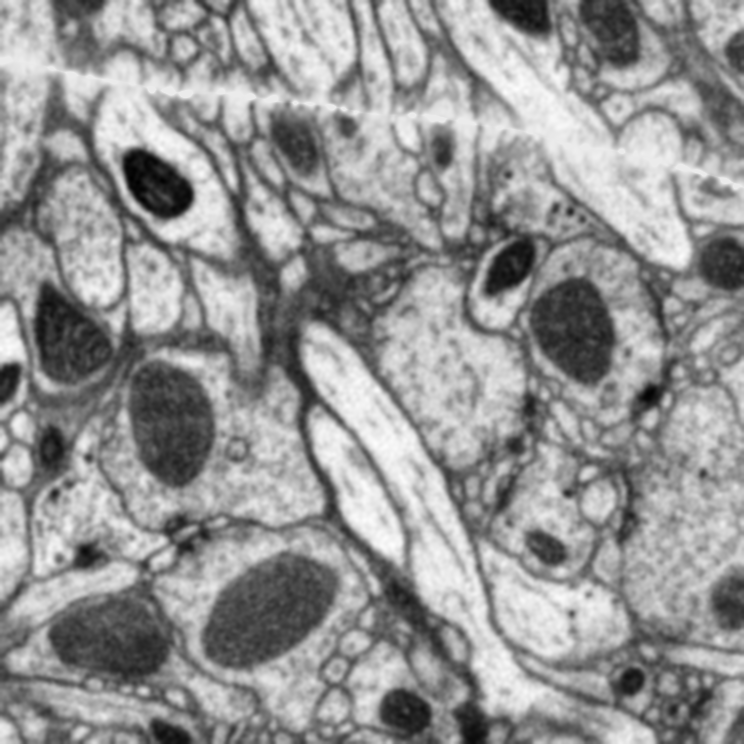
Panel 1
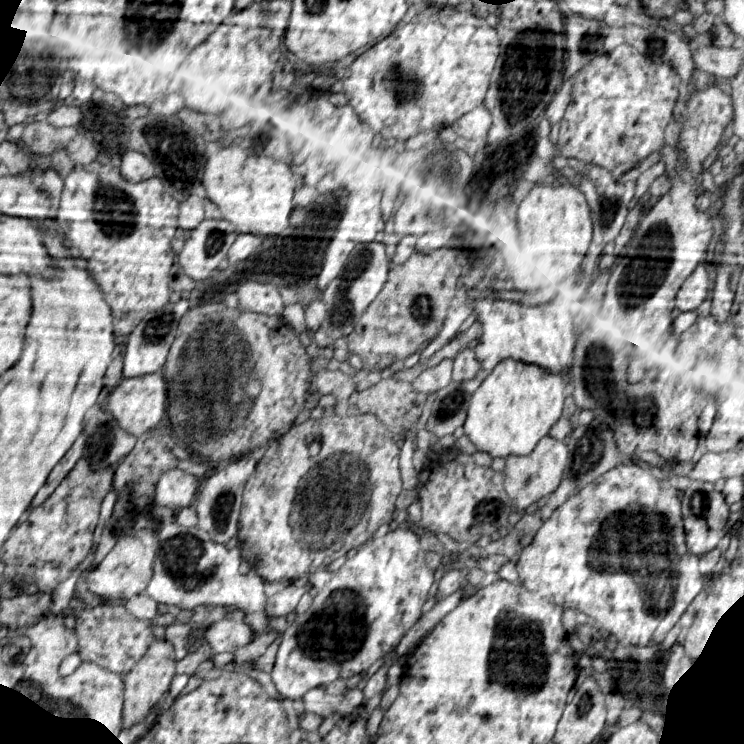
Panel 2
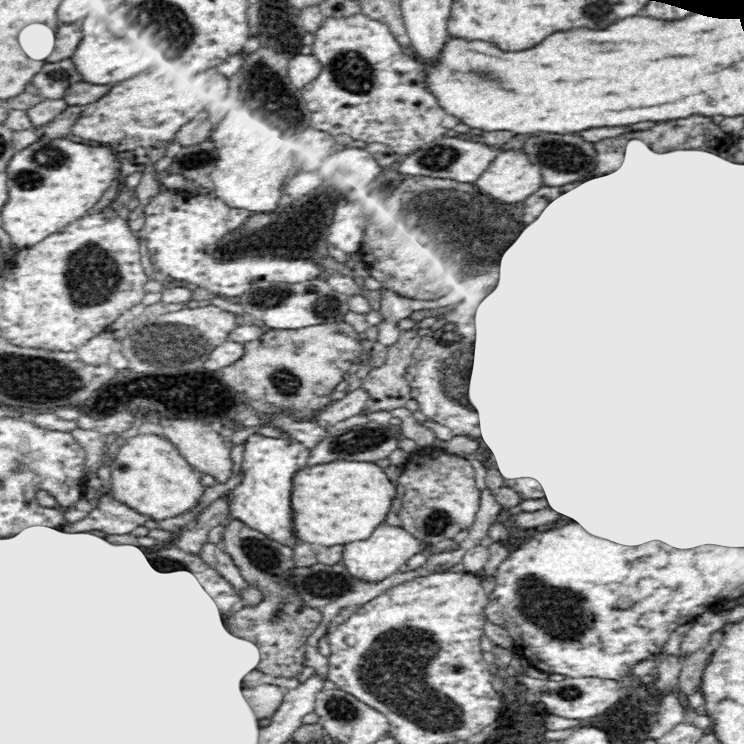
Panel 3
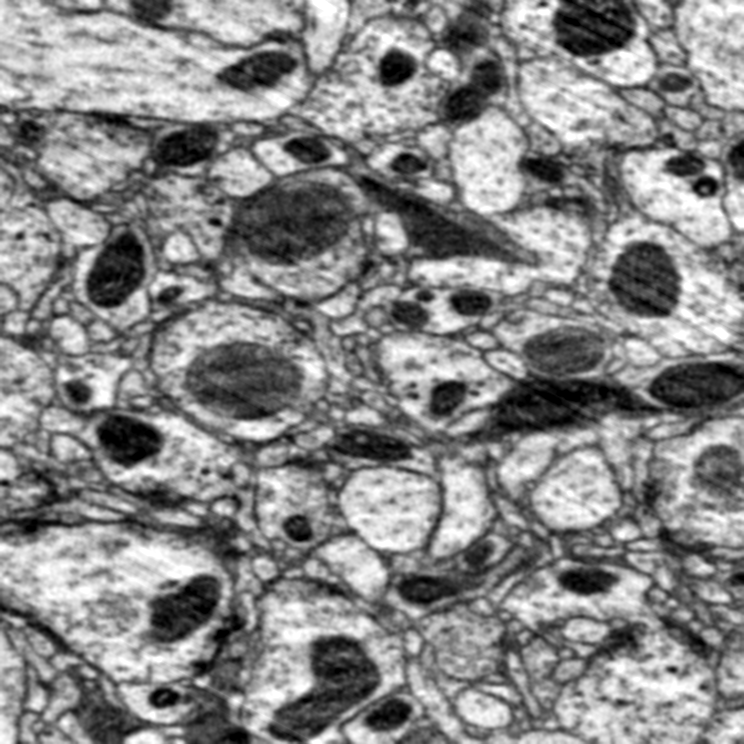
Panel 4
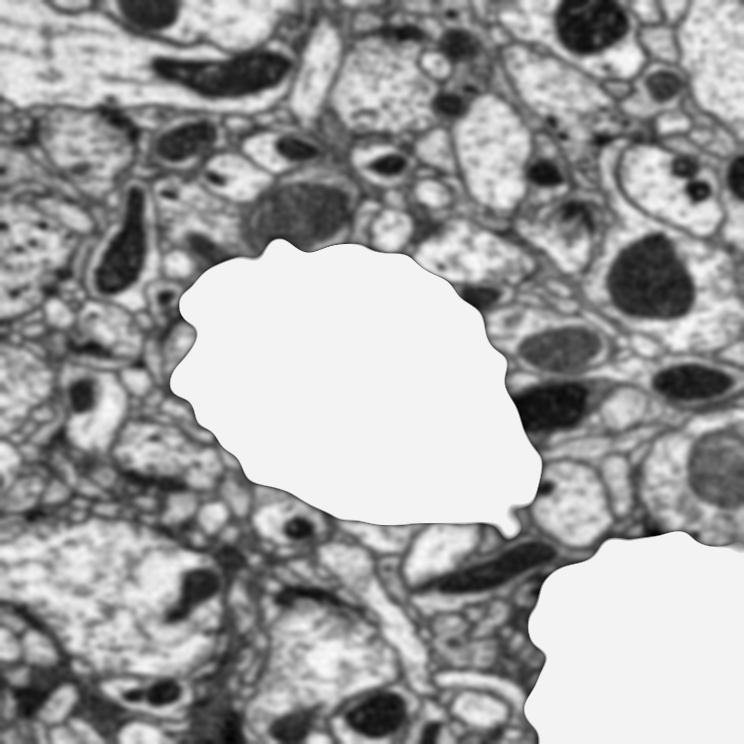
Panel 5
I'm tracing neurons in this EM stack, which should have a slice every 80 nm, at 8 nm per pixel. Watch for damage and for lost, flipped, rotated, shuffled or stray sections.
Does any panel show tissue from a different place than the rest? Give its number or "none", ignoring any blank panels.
1

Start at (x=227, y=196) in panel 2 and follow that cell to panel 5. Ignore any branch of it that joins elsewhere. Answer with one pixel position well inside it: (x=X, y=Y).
(x=492, y=145)

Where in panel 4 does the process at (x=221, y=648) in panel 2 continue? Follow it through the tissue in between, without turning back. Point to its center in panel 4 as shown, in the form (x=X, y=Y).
(x=72, y=338)

